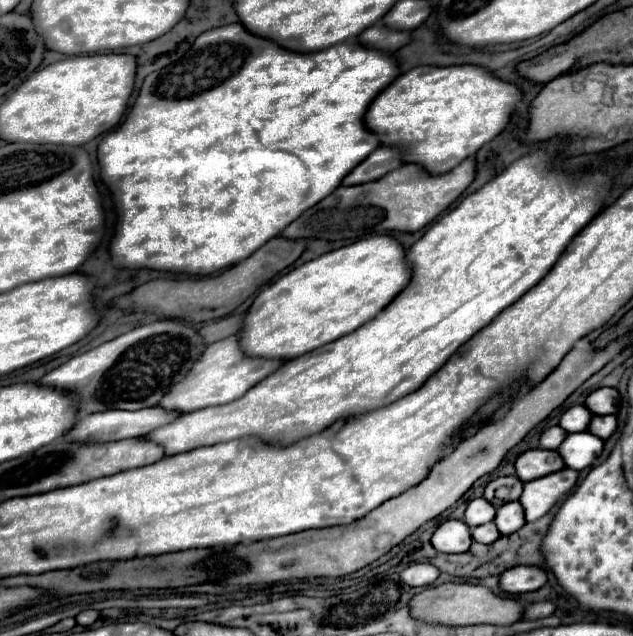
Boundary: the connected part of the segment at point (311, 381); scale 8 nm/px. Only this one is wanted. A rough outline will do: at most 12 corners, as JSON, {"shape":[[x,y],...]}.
{"shape":[[541,151],[407,249],[377,317],[143,439],[287,447],[419,389],[611,181]]}

